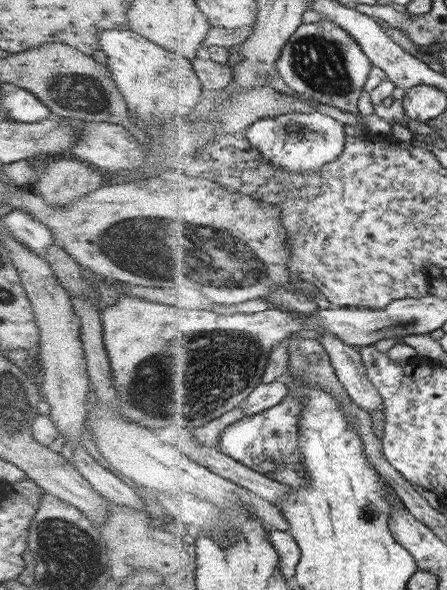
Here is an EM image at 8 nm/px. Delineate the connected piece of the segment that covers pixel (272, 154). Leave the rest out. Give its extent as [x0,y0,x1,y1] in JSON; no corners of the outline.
[243,110,346,174]

